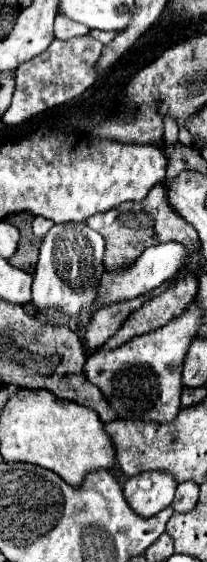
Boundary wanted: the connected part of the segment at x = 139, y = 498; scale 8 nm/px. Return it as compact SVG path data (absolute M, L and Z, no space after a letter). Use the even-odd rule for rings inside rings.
M142 472L138 478L128 478L124 496L138 516L152 518L172 504L176 486L176 480L166 472Z

